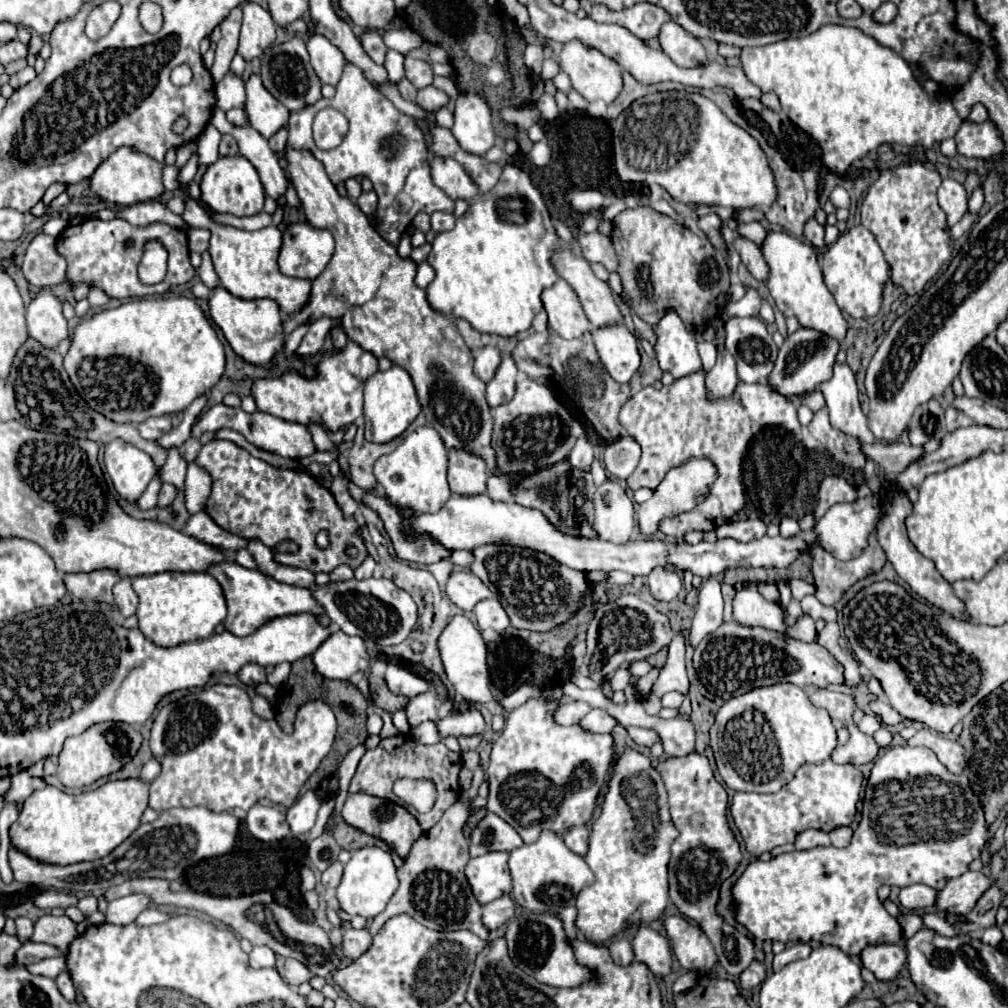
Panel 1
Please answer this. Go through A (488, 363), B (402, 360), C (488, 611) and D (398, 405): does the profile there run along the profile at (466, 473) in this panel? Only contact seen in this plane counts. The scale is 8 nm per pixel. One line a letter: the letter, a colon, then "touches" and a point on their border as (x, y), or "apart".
A: apart
B: touches (473, 454)
C: apart
D: apart

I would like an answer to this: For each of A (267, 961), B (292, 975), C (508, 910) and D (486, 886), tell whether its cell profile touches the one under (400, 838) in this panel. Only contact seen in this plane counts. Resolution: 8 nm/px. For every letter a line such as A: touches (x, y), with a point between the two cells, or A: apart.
A: apart
B: apart
C: apart
D: apart

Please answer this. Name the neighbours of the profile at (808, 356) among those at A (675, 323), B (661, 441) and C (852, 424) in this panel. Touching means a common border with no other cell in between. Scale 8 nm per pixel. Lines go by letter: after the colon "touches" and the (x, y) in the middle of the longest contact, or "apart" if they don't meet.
A: apart
B: touches (780, 392)
C: touches (829, 377)

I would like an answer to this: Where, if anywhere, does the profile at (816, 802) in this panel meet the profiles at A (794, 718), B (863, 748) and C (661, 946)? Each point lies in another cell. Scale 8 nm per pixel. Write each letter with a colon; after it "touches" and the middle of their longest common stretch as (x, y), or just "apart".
A: touches (786, 782)
B: touches (843, 763)
C: apart

